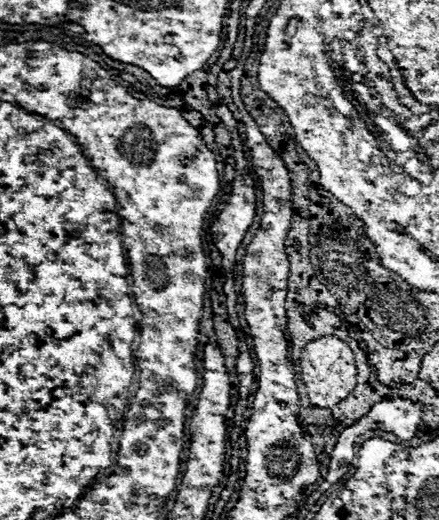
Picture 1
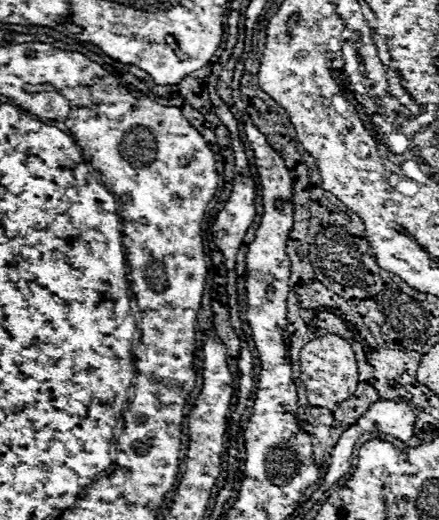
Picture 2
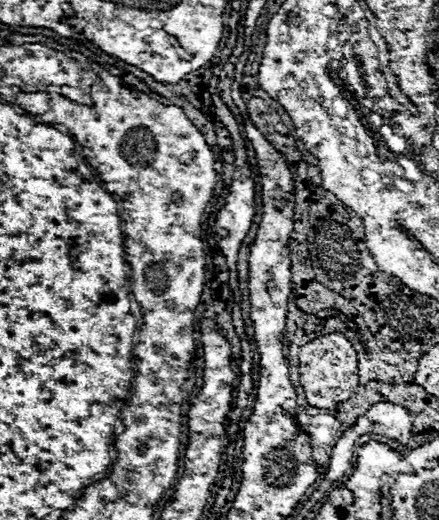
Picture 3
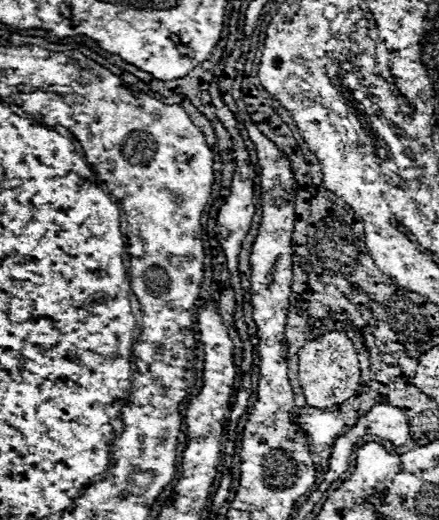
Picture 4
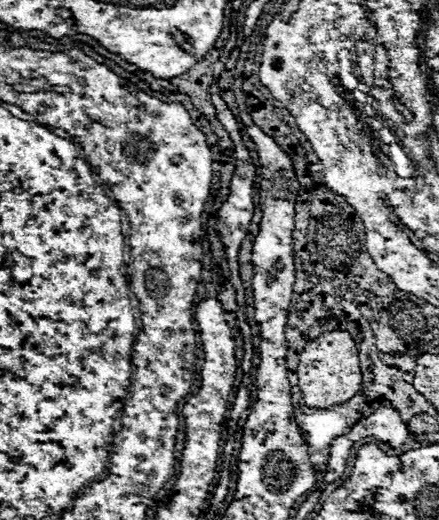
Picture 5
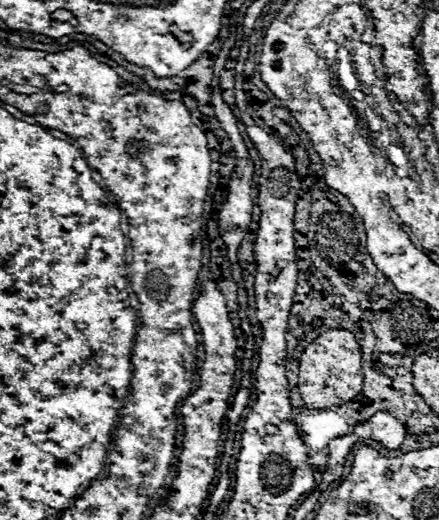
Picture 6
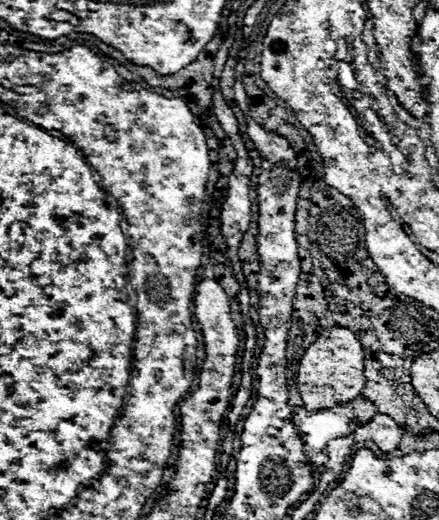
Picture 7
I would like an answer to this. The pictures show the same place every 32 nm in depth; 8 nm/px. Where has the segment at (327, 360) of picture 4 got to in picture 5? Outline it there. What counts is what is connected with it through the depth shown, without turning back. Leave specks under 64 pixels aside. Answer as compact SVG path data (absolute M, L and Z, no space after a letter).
M332 330L324 332L316 340L308 342L300 354L298 366L298 386L308 408L332 408L354 398L362 388L362 370L360 370L360 352L350 332Z

